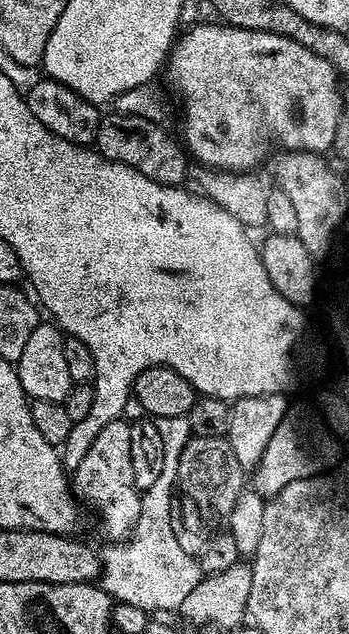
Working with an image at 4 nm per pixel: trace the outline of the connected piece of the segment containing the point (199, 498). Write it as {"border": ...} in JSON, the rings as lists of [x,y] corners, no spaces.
{"border":[[[190,435],[179,454],[177,482],[180,495],[193,503],[206,525],[224,525],[229,519],[234,500],[246,487],[247,472],[239,466],[239,462],[235,462],[235,454],[229,449],[228,439]]]}

